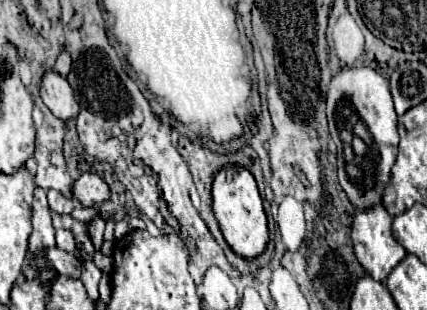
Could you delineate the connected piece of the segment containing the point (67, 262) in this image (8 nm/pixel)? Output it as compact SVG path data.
M57 247L43 249L43 255L49 259L49 263L55 267L55 271L59 275L65 275L69 279L81 279L81 263L75 255L61 251Z

